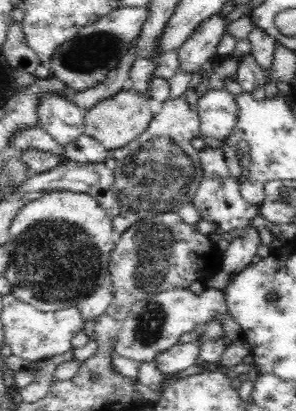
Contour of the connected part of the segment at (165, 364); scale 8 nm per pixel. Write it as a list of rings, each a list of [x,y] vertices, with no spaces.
[[[203,325],[196,326],[192,331],[193,341],[186,344],[177,344],[173,347],[169,347],[161,353],[157,353],[153,357],[155,367],[161,371],[163,375],[169,375],[169,373],[179,373],[187,367],[191,367],[193,363],[196,363],[197,353],[199,353],[199,335],[204,332]]]

